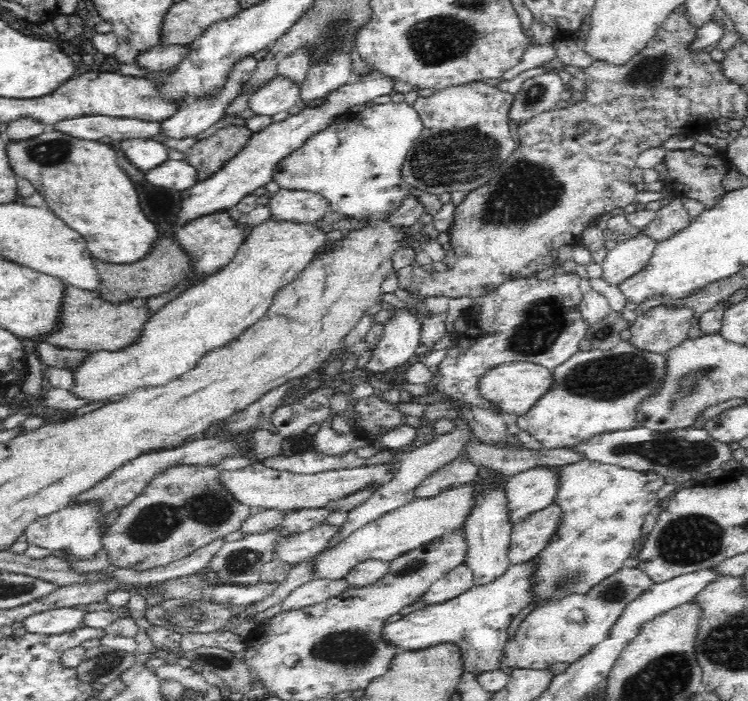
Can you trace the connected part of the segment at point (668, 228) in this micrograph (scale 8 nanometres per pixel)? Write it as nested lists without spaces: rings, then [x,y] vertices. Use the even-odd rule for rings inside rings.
[[[679,198],[672,200],[668,205],[662,206],[657,211],[656,218],[648,226],[640,229],[648,233],[650,237],[658,241],[672,238],[674,234],[682,232],[684,228],[690,226],[692,217],[682,208]]]

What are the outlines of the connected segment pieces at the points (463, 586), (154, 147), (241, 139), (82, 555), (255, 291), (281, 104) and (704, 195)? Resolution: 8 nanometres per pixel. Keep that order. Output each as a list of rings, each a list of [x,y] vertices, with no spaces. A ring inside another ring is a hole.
[[[464,563],[451,570],[446,576],[431,584],[422,594],[414,600],[414,604],[420,604],[418,608],[427,608],[448,602],[448,600],[466,592],[472,584],[472,573],[469,566]]]
[[[126,140],[121,149],[134,166],[140,171],[152,172],[170,160],[170,147],[156,140]]]
[[[228,125],[196,141],[187,150],[185,160],[198,169],[200,181],[216,174],[248,146],[255,133],[248,125]]]
[[[68,505],[58,512],[37,518],[28,524],[23,534],[26,536],[27,546],[38,546],[58,554],[64,549],[67,551],[68,558],[74,558],[78,562],[92,562],[92,560],[98,560],[98,554],[102,550],[101,522],[102,520],[97,518],[95,508]]]
[[[272,215],[260,224],[254,224],[230,262],[222,265],[222,268],[215,273],[212,272],[200,281],[191,284],[178,297],[166,303],[154,314],[152,320],[146,324],[144,335],[137,346],[118,353],[91,353],[88,361],[75,373],[76,388],[72,388],[72,392],[77,396],[104,400],[104,398],[128,393],[139,386],[165,385],[188,370],[192,370],[203,354],[230,343],[238,334],[242,334],[246,328],[266,314],[274,293],[292,282],[299,271],[315,257],[315,254],[326,246],[325,236],[326,233],[322,231],[318,220],[296,221],[278,219]]]
[[[276,74],[250,94],[247,108],[255,114],[272,116],[283,110],[296,110],[301,97],[301,86],[296,79]]]
[[[694,149],[671,150],[665,154],[664,161],[668,170],[668,179],[665,183],[675,190],[682,191],[684,196],[702,203],[706,210],[710,210],[725,194],[722,182],[732,168],[728,158],[721,154],[706,156]]]

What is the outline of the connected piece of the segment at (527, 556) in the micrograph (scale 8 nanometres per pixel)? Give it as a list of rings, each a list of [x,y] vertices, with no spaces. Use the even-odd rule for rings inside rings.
[[[554,503],[519,520],[510,540],[509,564],[515,565],[539,556],[553,541],[564,517],[564,507]]]

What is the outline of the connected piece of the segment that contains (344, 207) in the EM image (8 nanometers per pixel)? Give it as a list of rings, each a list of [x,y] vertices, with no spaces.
[[[408,103],[376,104],[351,115],[346,122],[333,123],[328,130],[314,136],[277,165],[273,179],[280,187],[309,190],[324,195],[329,202],[329,211],[341,212],[350,218],[362,218],[374,213],[389,214],[409,191],[409,186],[401,177],[402,163],[422,131],[422,121]]]

